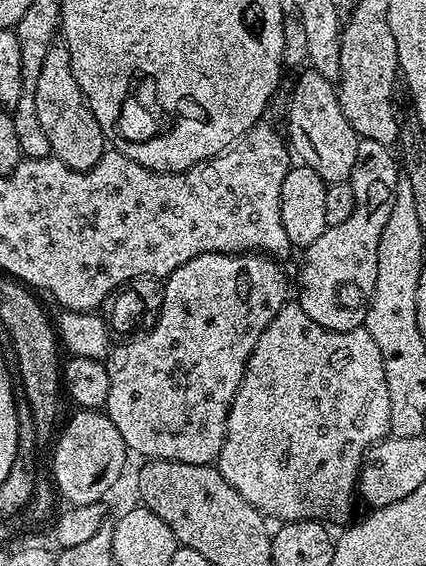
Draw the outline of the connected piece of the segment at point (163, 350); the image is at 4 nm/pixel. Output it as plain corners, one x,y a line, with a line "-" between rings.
205,253
201,257
193,257
193,261
185,261
167,276
163,287
163,308
159,311
159,320
148,329
144,335
136,334
136,339
128,338
126,341
119,341
112,346
105,364
109,375
109,395
106,401
105,414
111,418
113,425
117,425
117,433
125,441
128,452
144,455
144,460
168,459
174,463
188,463
189,465
211,465
218,460
221,453
221,445
225,429
227,428
227,414
231,408
231,401
247,368
249,357
261,337
261,333
277,317
277,313
288,302
287,279
278,262
270,255
262,253
236,253
233,255
222,255
221,253

